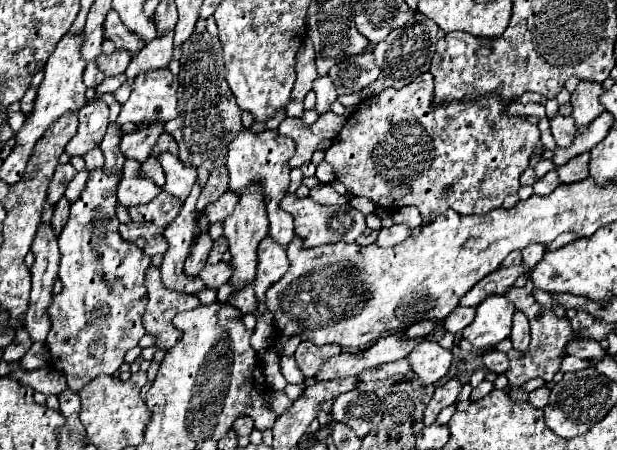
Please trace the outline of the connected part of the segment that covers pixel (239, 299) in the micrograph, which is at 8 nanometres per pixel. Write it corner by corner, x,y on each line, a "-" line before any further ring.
247,286
243,288
235,298
231,298
233,306
239,308
243,314
253,314
255,318
259,318
259,302
255,298
255,292
253,292
253,286

